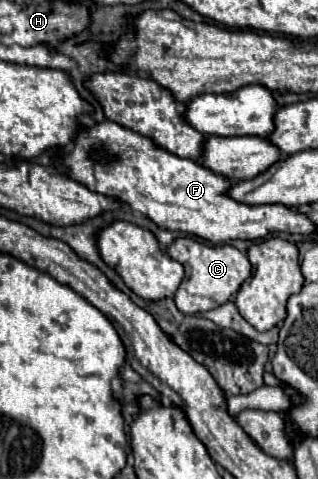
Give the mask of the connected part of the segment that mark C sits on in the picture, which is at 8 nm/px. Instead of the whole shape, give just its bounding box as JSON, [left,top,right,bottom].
[169,236,251,314]

